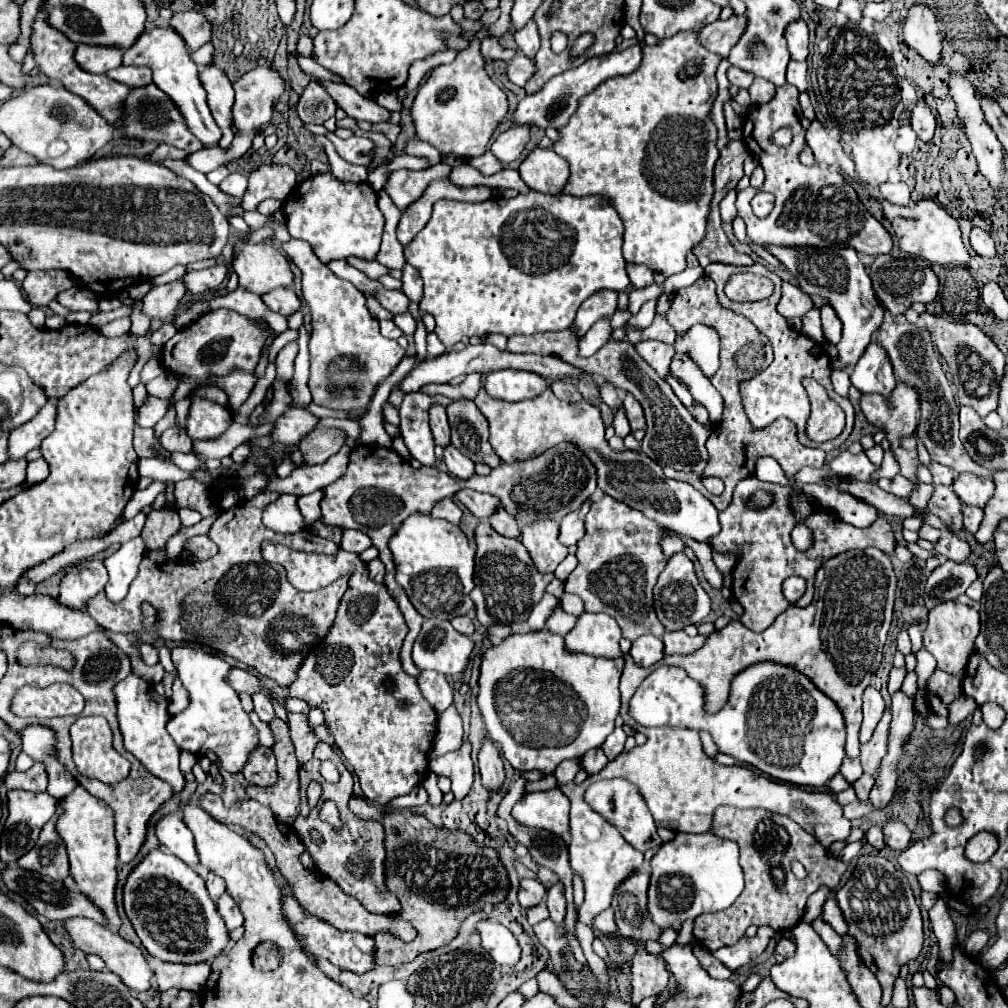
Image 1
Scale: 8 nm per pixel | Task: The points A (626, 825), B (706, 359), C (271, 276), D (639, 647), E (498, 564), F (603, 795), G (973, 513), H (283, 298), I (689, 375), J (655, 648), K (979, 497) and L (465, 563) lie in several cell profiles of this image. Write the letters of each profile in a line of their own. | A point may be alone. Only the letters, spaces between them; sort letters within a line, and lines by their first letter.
A F
B
C
D J
E
G
H
I
K
L

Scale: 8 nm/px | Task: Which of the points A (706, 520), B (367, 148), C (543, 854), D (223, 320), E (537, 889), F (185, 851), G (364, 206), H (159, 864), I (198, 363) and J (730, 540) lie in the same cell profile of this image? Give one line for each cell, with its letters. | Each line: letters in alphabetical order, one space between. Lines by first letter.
A
B
C
D I
E
F
G
H
J

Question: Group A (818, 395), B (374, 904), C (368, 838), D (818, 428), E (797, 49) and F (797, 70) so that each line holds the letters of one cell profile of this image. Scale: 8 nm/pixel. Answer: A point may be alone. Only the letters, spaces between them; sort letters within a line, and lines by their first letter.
A D
B C
E
F

